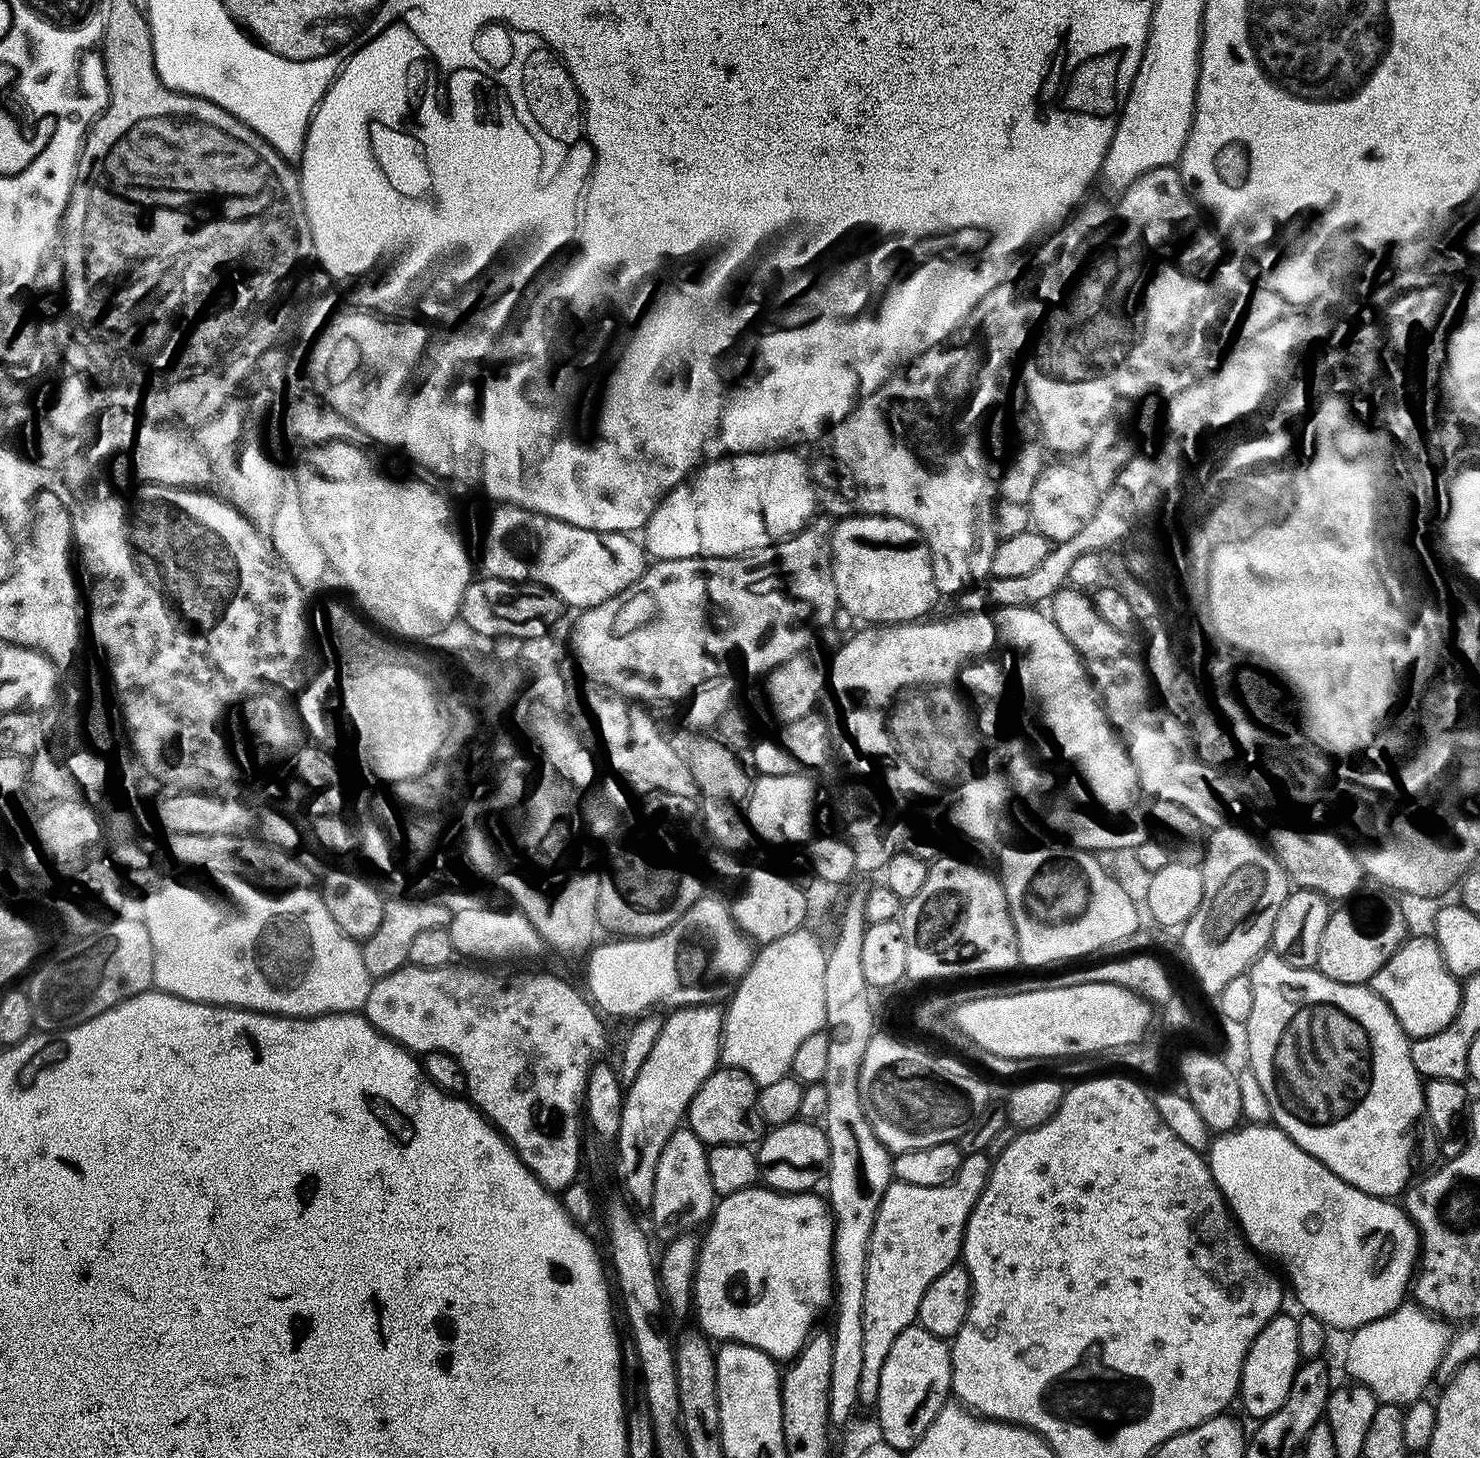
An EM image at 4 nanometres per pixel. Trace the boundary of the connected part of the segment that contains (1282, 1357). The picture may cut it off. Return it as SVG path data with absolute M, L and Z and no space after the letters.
M1277 1314L1258 1334L1258 1338L1254 1338L1242 1366L1238 1400L1239 1403L1244 1403L1244 1408L1250 1415L1258 1416L1257 1418L1274 1414L1286 1402L1296 1369L1302 1363L1298 1350L1297 1317L1284 1315Z

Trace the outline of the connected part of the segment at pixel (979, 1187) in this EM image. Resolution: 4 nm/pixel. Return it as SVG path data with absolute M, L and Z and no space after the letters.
M984 1152L967 1153L960 1161L958 1174L954 1174L954 1178L942 1186L914 1186L896 1180L882 1194L882 1202L876 1211L870 1234L868 1265L864 1271L864 1365L860 1379L861 1401L875 1401L882 1362L886 1354L890 1354L890 1346L894 1346L894 1338L898 1338L902 1330L917 1323L918 1306L922 1302L922 1294L926 1294L926 1286L930 1286L930 1282L934 1282L938 1274L942 1274L961 1259L964 1226L986 1186L988 1173L993 1166L993 1161L986 1157Z

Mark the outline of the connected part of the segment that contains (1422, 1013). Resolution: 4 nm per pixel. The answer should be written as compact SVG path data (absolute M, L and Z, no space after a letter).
M1406 939L1400 949L1389 955L1388 961L1372 975L1370 987L1384 1000L1384 1005L1400 1023L1400 1029L1409 1038L1429 1038L1444 1029L1462 1003L1462 989L1458 980L1443 967L1422 957L1416 939Z

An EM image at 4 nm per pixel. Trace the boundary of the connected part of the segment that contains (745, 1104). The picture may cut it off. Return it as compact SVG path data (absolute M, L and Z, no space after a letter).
M727 1066L717 1067L702 1082L702 1086L688 1103L687 1127L706 1146L713 1144L747 1144L757 1139L748 1115L753 1115L758 1086L742 1070Z

